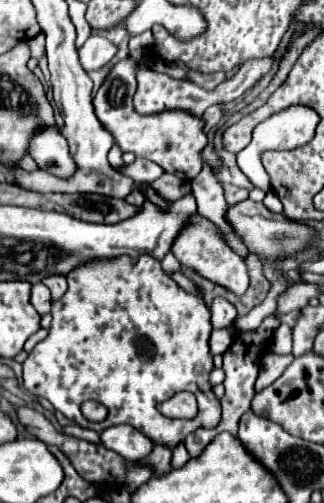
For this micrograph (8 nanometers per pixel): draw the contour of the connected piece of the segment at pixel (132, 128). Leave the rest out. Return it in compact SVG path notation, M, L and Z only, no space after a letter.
M127 58L117 62L111 72L107 74L103 86L93 98L95 114L101 124L113 134L115 144L121 146L123 152L133 152L137 158L151 160L163 168L163 172L175 174L181 180L193 180L203 164L201 164L201 150L205 148L205 122L199 116L193 116L185 110L165 110L161 114L141 116L133 108L133 94L135 94L135 60Z

